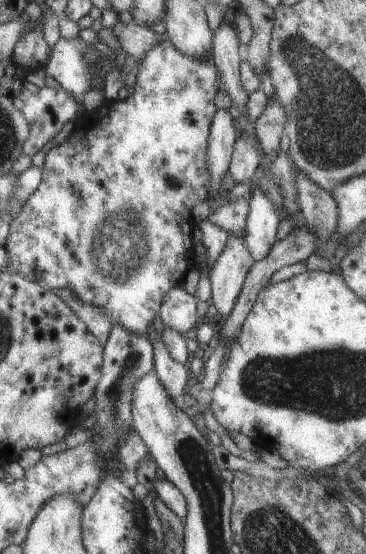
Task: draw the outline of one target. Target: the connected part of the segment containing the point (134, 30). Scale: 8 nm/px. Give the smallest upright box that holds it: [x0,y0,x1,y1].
[109,20,167,63]

